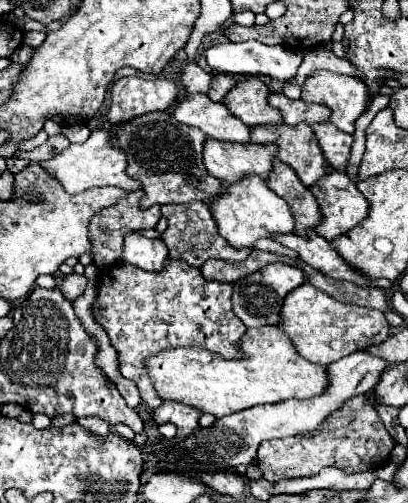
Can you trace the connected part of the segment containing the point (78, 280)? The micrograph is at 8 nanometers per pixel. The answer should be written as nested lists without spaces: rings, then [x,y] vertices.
[[[72,273],[72,275],[66,275],[66,277],[60,281],[60,285],[56,285],[56,289],[60,289],[60,293],[62,293],[68,301],[76,301],[76,297],[80,297],[82,291],[84,291],[84,283],[86,283],[84,275]]]

